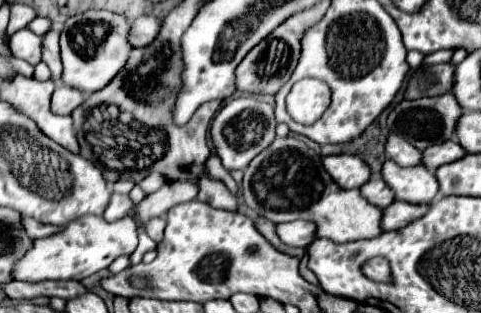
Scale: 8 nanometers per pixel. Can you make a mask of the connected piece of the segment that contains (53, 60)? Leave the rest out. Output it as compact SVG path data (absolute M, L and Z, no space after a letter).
M54 27L46 33L42 39L42 61L48 63L52 71L52 81L60 81L62 75L62 61L60 61L60 47L58 47L58 35L60 31Z

